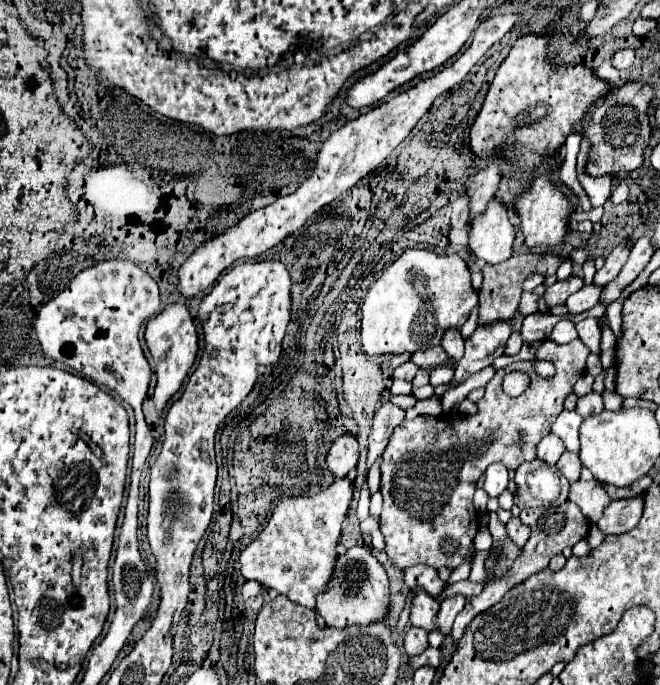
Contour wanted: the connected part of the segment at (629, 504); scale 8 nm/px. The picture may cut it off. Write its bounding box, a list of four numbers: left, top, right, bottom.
[597,497,643,535]

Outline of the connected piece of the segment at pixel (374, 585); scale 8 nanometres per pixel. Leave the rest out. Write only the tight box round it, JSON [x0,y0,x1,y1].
[317,547,389,629]

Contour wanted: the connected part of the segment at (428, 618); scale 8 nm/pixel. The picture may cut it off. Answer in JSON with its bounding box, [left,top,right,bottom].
[411,587,439,631]

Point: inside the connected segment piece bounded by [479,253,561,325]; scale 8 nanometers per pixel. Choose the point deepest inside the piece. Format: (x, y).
(499, 295)

